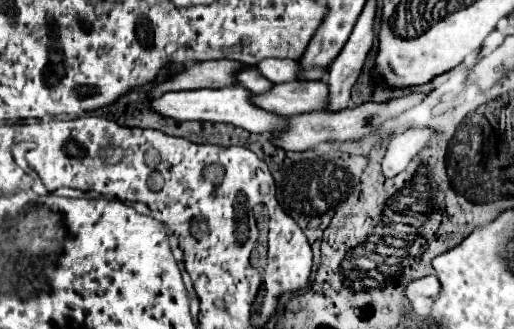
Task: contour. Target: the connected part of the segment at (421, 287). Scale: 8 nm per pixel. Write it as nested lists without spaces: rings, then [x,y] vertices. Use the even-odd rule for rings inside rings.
[[[428,275],[428,277],[422,277],[422,279],[416,279],[416,281],[410,281],[406,287],[404,287],[404,293],[408,297],[418,297],[418,295],[424,295],[424,297],[436,297],[438,295],[438,283],[434,279],[434,275]]]

